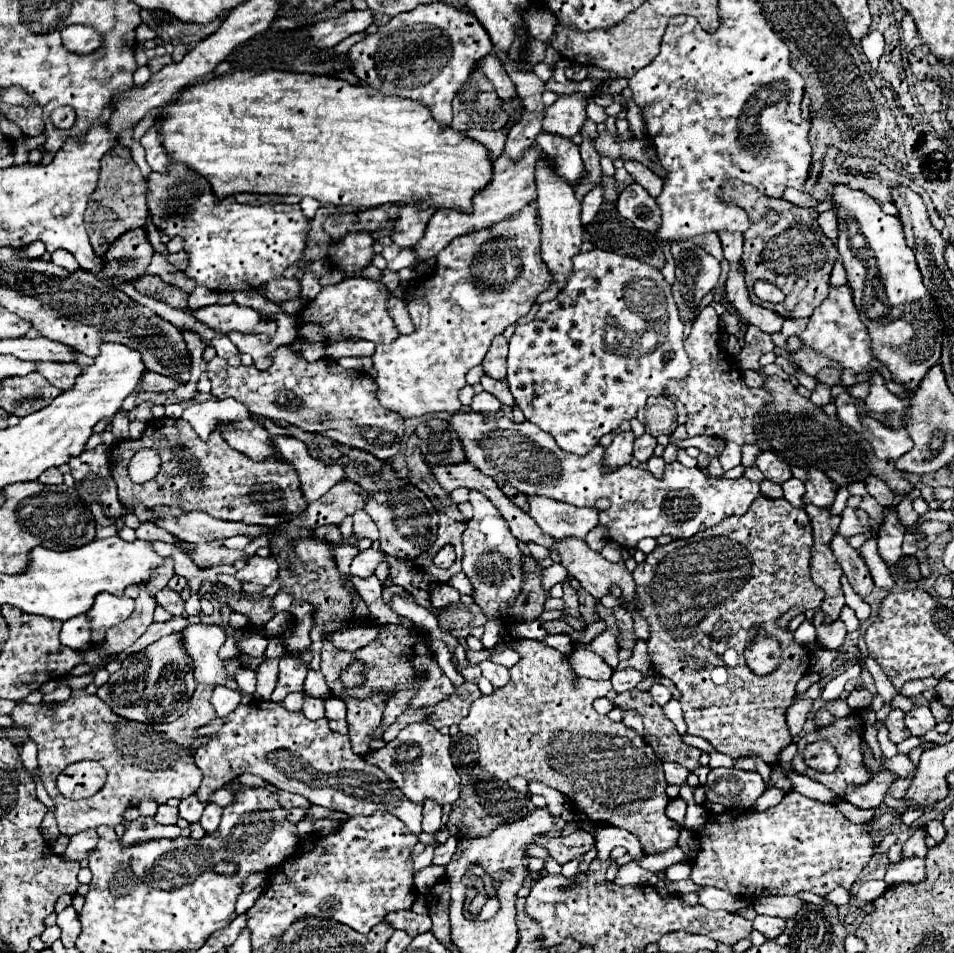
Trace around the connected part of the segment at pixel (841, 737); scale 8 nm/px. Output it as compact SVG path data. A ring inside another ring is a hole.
M851 714L851 716L847 716L847 718L843 718L843 720L837 720L835 724L831 724L831 726L827 726L827 728L823 728L823 730L815 730L815 732L811 732L811 734L807 734L805 738L801 738L799 742L797 742L797 756L793 758L793 768L799 772L799 774L805 774L805 776L809 776L809 778L813 778L813 780L817 780L817 782L821 782L821 784L825 784L829 790L833 790L837 796L843 796L845 794L845 786L847 784L863 784L863 782L867 782L869 778L871 778L871 774L865 770L865 766L863 766L863 762L861 762L861 726L863 726L863 722L861 722L861 718L859 718L859 714ZM807 738L823 738L823 740L827 740L829 744L833 744L833 748L837 750L837 754L839 754L839 764L837 764L837 768L831 772L831 774L827 774L827 772L817 772L817 770L813 770L813 768L809 768L807 764L805 764L805 760L803 760L803 742L807 742Z

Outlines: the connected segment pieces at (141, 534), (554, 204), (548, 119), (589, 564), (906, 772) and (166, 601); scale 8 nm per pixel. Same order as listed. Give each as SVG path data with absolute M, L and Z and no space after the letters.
M149 520L147 522L141 522L141 526L135 532L137 532L137 538L139 540L161 540L161 542L171 542L171 544L179 542L171 534L167 534L165 530L157 528L155 522L149 522Z
M541 158L535 166L535 182L537 182L537 216L539 216L539 228L541 228L541 258L551 270L551 274L557 278L559 286L563 288L567 282L567 276L571 272L571 258L579 252L579 246L583 242L583 226L581 226L581 202L575 196L575 190L571 184L567 184L557 172L553 172L551 164L547 164L545 158Z
M585 94L559 96L551 106L545 108L543 130L565 138L573 138L575 134L579 134L583 122L587 120L587 100L589 96Z
M567 536L567 538L555 540L555 552L559 552L561 564L565 566L567 574L573 576L573 578L577 578L581 582L581 586L593 598L601 598L609 590L611 584L621 586L621 592L625 596L625 604L629 604L635 598L635 582L633 582L633 578L631 578L631 574L629 574L629 570L625 568L623 562L609 562L609 560L605 560L599 552L589 550L589 546L583 540L575 538L575 536Z
M897 754L893 758L887 758L887 760L883 760L883 764L889 770L901 770L901 774L899 774L901 778L909 778L909 776L915 774L915 766L913 766L913 762L909 760L907 754Z
M163 588L157 592L155 600L167 610L167 612L183 612L183 598L179 592L171 588Z

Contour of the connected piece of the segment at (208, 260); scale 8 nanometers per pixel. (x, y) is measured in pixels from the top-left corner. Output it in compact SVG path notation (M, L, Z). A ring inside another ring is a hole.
M173 164L169 166L169 172L167 174L157 174L157 172L151 172L151 176L147 178L147 184L149 184L149 194L147 194L147 206L149 206L149 216L151 216L151 222L163 230L165 234L169 234L171 238L173 236L181 236L185 240L185 250L189 254L189 266L185 268L185 274L189 278L193 278L199 286L205 286L209 290L215 290L215 292L237 292L237 290L257 290L261 286L265 286L269 280L279 280L283 278L283 272L287 266L291 266L293 262L297 262L299 258L303 258L303 250L305 250L305 244L307 244L307 234L309 234L309 226L311 226L311 220L303 214L303 210L299 208L299 204L261 204L261 206L247 206L247 204L239 204L235 200L235 196L227 196L227 198L217 198L217 196L211 196L211 192L203 192L203 194L195 194L191 196L189 200L189 176L195 176L195 174L189 174L187 168L183 164Z

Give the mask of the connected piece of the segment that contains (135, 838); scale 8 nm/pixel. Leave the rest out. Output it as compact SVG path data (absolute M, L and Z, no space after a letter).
M137 818L129 824L129 828L125 830L121 844L123 848L129 848L131 844L139 844L143 840L159 840L159 838L177 838L181 836L181 828L179 826L163 826L163 824L155 824L153 818Z

